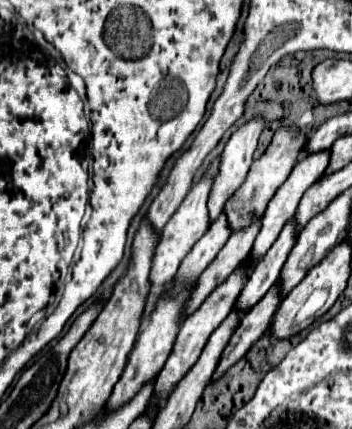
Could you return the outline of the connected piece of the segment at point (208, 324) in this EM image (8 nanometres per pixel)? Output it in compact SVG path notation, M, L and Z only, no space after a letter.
M248 257L232 271L232 275L228 275L228 279L224 283L220 283L206 299L204 303L186 317L186 321L182 321L182 327L180 327L180 333L176 337L176 343L174 343L174 349L166 361L166 365L162 367L162 371L158 373L156 377L156 389L154 389L154 395L158 395L160 399L166 399L170 395L170 391L174 389L174 385L186 375L186 371L198 361L208 337L212 335L212 331L226 319L226 315L232 311L234 303L238 301L238 295L242 293L244 289L244 283L248 281L248 275L250 275L250 261Z

